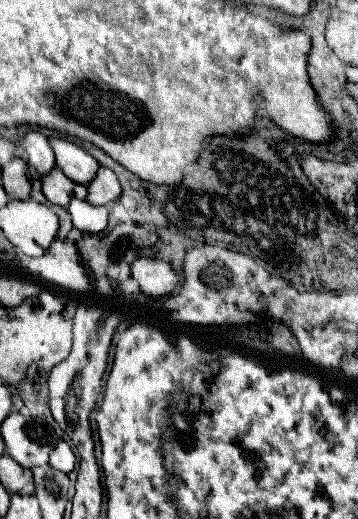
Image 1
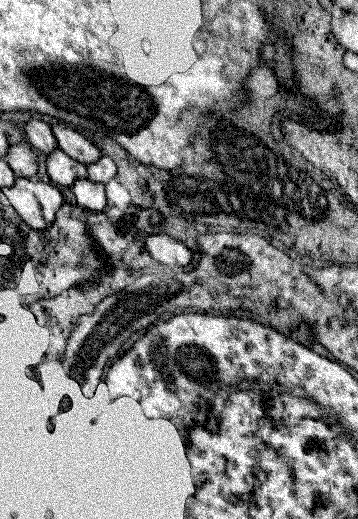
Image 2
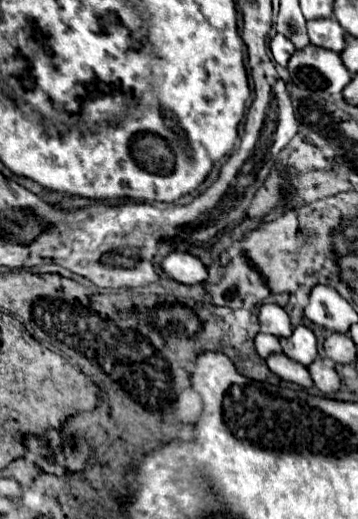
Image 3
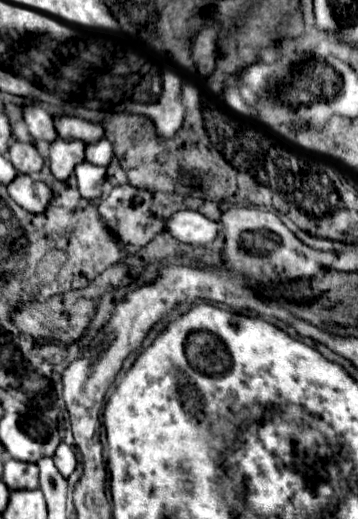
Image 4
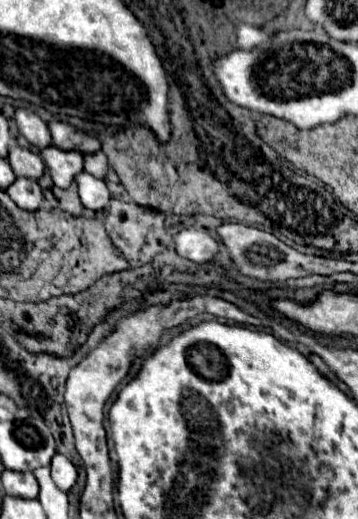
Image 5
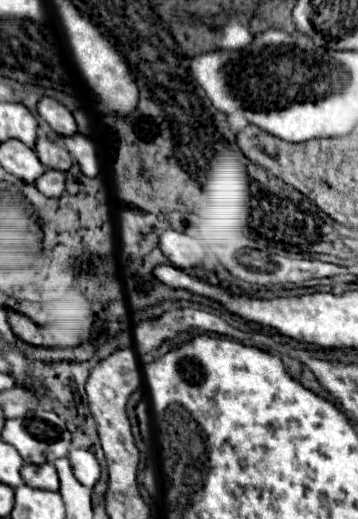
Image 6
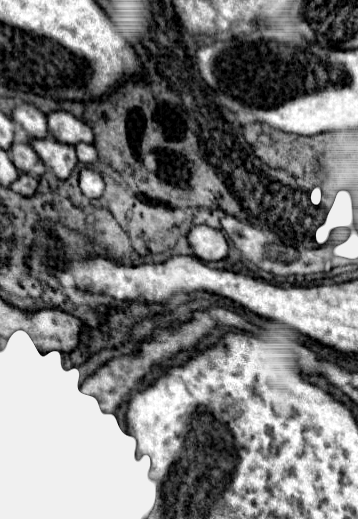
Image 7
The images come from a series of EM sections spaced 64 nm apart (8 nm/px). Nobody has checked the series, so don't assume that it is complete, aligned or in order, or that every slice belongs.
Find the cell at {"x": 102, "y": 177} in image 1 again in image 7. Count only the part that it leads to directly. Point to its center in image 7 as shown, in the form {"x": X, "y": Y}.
{"x": 87, "y": 154}

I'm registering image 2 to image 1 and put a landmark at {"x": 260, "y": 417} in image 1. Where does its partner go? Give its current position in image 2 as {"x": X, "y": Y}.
{"x": 254, "y": 440}

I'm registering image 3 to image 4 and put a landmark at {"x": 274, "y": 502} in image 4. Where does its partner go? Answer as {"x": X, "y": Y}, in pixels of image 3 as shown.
{"x": 69, "y": 9}

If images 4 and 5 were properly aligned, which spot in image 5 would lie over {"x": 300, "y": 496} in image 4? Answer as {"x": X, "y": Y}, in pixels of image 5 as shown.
{"x": 296, "y": 505}

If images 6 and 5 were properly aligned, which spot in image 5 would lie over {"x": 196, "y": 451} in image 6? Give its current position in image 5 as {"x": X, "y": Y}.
{"x": 221, "y": 444}

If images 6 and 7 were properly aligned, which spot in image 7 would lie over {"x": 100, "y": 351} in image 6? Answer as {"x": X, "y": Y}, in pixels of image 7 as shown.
{"x": 88, "y": 352}

